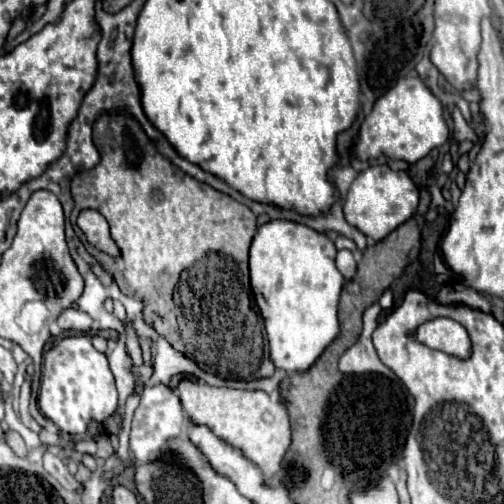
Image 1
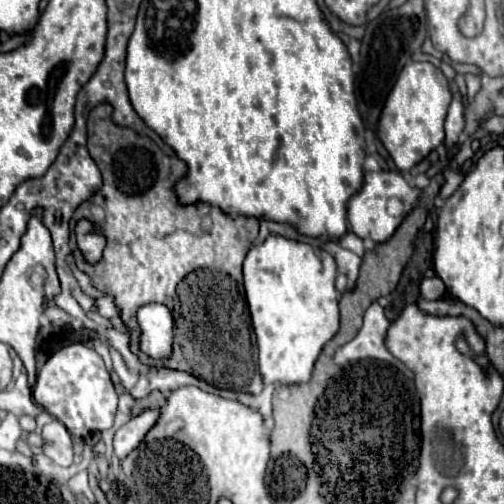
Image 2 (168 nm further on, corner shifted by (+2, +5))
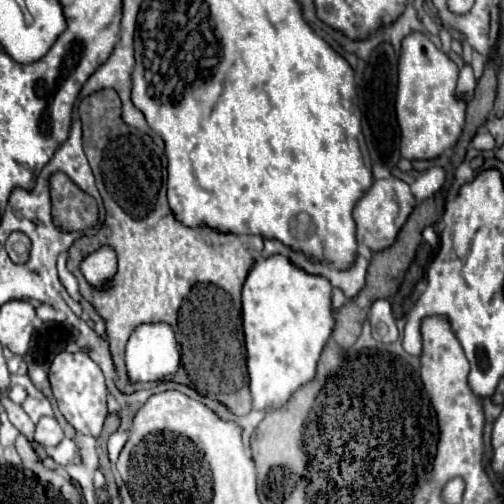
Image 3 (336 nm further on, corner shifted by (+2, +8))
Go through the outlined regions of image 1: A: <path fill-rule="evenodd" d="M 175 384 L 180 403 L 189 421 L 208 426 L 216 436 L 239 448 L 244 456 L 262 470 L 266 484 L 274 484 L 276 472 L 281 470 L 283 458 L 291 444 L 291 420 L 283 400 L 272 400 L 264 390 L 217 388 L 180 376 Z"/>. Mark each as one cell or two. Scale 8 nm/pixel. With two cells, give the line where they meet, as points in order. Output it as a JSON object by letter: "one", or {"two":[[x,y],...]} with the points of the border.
{"A":"one"}

